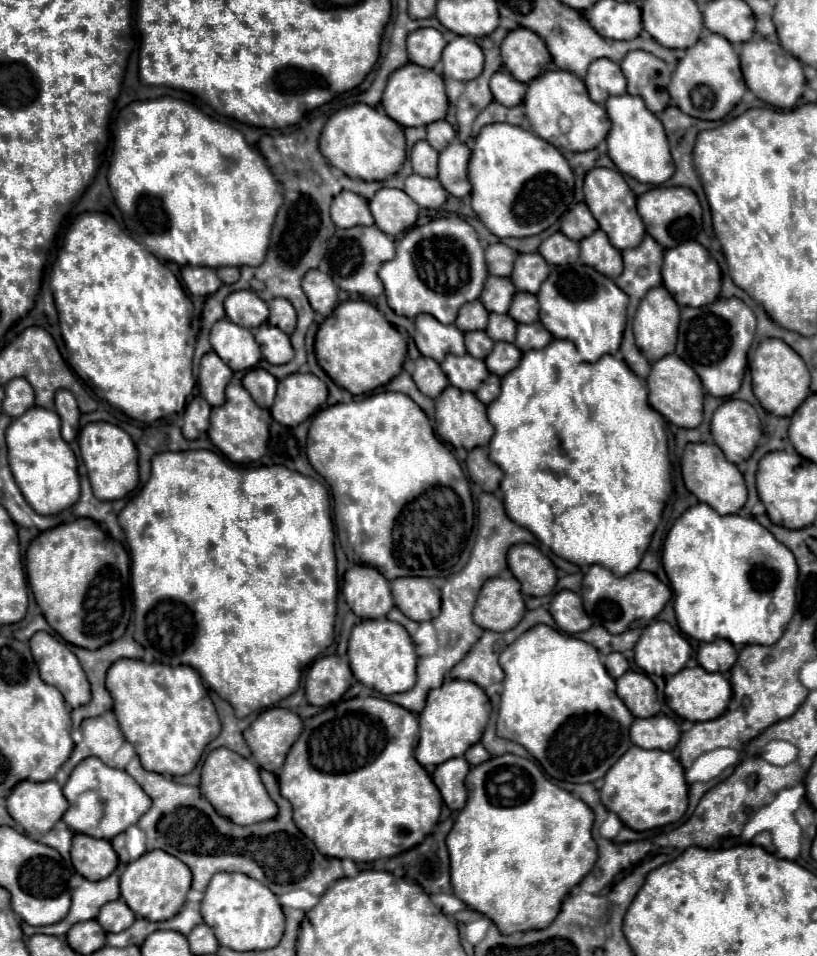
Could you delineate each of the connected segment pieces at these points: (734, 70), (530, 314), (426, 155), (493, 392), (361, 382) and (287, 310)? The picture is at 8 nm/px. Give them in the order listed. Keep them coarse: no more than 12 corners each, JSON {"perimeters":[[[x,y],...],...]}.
{"perimeters":[[[732,43],[686,49],[668,93],[686,115],[722,119],[746,93]],[[516,293],[508,315],[516,323],[538,321],[538,299]],[[428,141],[412,147],[414,173],[438,175],[438,151]],[[490,377],[476,391],[484,405],[500,393],[500,377]],[[340,303],[318,365],[362,395],[402,371],[404,335],[372,303]],[[288,299],[268,301],[268,323],[292,335],[296,311]]]}

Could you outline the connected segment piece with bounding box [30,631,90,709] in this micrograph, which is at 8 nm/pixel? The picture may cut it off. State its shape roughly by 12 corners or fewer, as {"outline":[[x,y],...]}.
{"outline":[[46,631],[30,639],[40,677],[72,709],[90,701],[78,657]]}

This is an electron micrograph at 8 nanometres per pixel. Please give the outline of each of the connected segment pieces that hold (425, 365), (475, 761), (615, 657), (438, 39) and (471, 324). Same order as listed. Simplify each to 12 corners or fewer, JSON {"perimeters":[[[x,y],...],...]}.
{"perimeters":[[[418,357],[412,379],[418,389],[436,399],[448,387],[434,359]],[[480,743],[464,753],[470,765],[480,765],[490,759]],[[608,653],[604,665],[618,679],[628,671],[622,653]],[[416,29],[408,57],[432,69],[446,47],[438,29]],[[470,301],[458,313],[460,331],[486,329],[488,311],[480,301]]]}

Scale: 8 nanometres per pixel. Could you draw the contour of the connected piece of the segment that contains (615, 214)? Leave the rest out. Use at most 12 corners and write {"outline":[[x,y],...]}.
{"outline":[[588,171],[584,197],[616,249],[638,247],[644,225],[620,171]]}

